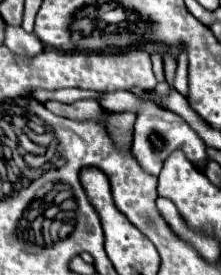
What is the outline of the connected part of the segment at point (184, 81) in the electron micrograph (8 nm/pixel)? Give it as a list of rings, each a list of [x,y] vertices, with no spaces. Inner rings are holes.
[[[180,53],[177,58],[176,79],[174,79],[174,88],[180,91],[184,97],[188,95],[188,58],[187,53]]]

